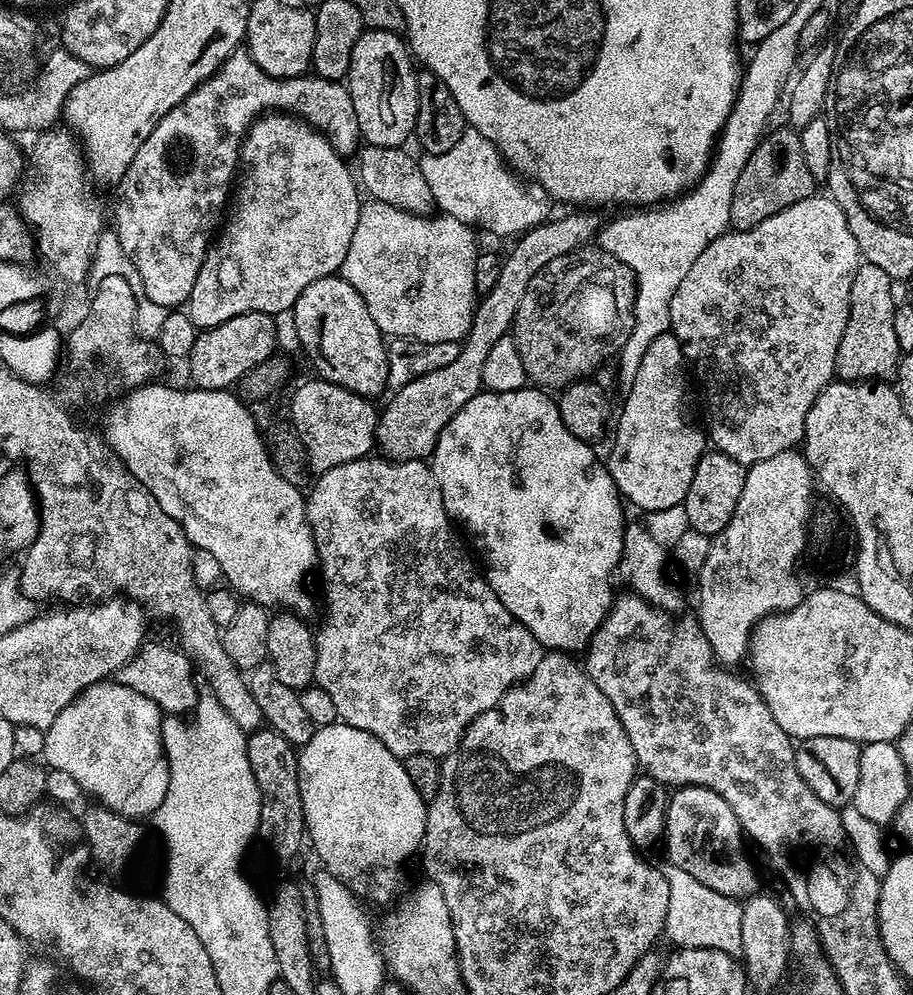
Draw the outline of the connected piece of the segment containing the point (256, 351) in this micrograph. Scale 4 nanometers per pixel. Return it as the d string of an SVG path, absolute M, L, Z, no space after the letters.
M267 312L238 314L222 326L205 328L197 335L187 359L187 375L198 388L231 389L248 372L258 365L273 359L276 348L276 324Z

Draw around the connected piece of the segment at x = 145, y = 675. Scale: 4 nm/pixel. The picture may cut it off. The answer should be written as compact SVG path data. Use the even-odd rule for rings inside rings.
M152 641L145 643L136 656L115 675L119 683L154 701L163 713L170 716L184 716L186 712L195 711L200 688L196 686L194 678L194 665L186 652Z

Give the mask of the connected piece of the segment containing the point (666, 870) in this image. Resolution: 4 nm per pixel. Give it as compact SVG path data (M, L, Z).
M665 863L662 871L670 886L670 906L666 906L663 935L676 948L722 950L739 957L742 950L742 904L739 899L718 894L710 886L702 886L698 878L686 874L680 864Z

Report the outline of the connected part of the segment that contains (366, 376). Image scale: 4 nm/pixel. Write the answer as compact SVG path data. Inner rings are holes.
M337 274L326 278L318 278L318 282L310 282L310 286L306 286L306 290L302 290L302 294L298 294L298 302L290 310L291 316L292 324L296 327L296 336L300 339L300 344L304 347L305 354L312 359L312 364L316 367L315 375L319 379L328 380L334 386L342 386L354 394L369 398L376 398L380 391L385 391L388 383L388 344L386 343L386 337L374 322L374 318L370 318L370 310L366 310L366 302L362 298L362 294L358 294L358 290L354 290L354 286L350 286L350 282L346 282L343 276Z

